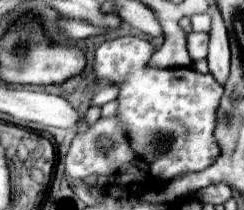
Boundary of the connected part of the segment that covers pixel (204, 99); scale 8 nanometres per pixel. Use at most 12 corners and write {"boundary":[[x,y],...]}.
{"boundary":[[139,36],[95,52],[121,84],[117,112],[153,176],[217,160],[223,88],[188,67],[149,68]]}

